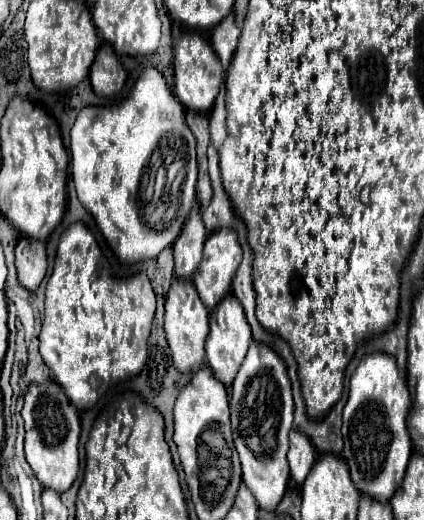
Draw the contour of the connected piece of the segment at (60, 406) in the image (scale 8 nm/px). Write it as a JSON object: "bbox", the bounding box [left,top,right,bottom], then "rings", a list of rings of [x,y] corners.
{"bbox":[21,382,79,494],"rings":[[[49,382],[29,388],[21,414],[25,420],[25,458],[37,480],[43,488],[51,488],[57,494],[67,492],[79,476],[79,412],[69,406],[61,386],[57,386],[57,382]]]}

